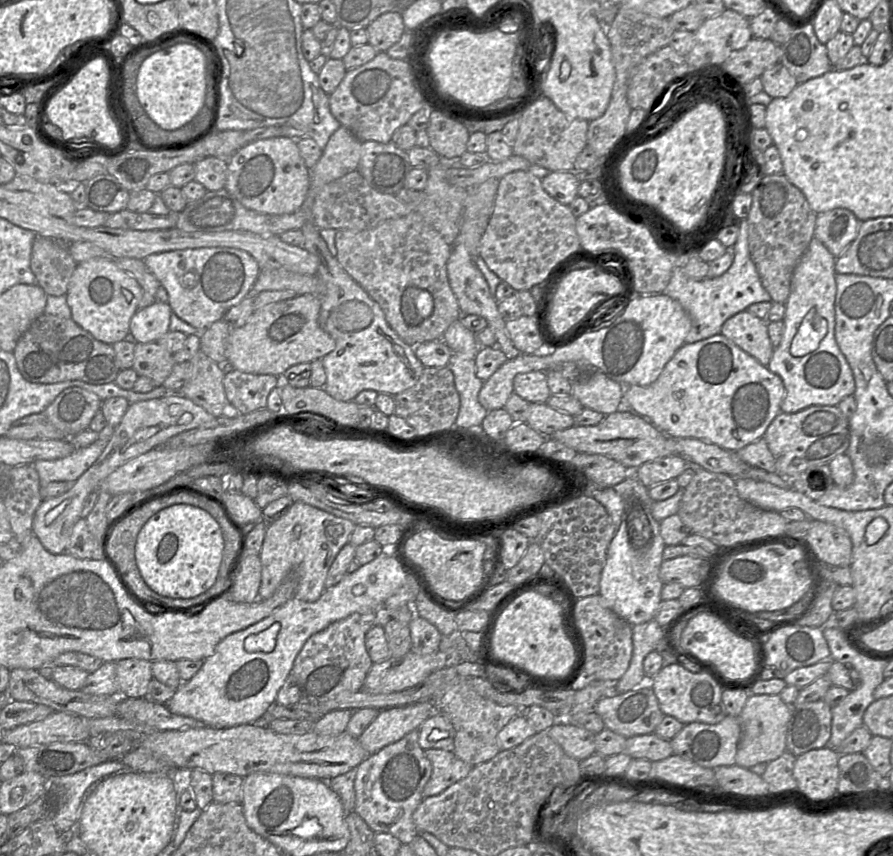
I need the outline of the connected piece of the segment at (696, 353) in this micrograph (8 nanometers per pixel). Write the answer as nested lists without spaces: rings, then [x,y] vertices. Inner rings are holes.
[[[717,334],[694,343],[684,343],[665,365],[655,382],[648,386],[626,387],[624,404],[670,437],[700,439],[728,451],[738,452],[764,437],[770,423],[782,412],[784,397],[785,386],[778,375],[724,335]]]

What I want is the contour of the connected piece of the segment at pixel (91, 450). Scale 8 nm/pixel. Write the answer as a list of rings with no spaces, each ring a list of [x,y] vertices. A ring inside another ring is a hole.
[[[84,430],[77,435],[67,437],[75,450],[67,457],[55,460],[38,460],[33,463],[41,487],[50,482],[65,481],[74,483],[105,449],[108,441],[98,440],[99,432]]]

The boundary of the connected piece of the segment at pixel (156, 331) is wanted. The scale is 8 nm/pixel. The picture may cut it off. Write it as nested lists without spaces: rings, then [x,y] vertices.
[[[154,302],[139,309],[130,320],[130,333],[137,343],[156,342],[169,331],[171,307],[168,303]]]

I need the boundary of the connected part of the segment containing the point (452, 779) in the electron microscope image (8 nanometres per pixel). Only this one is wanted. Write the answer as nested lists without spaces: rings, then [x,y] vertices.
[[[426,749],[432,764],[432,774],[423,789],[423,798],[435,796],[465,778],[473,766],[461,760],[453,750]]]

